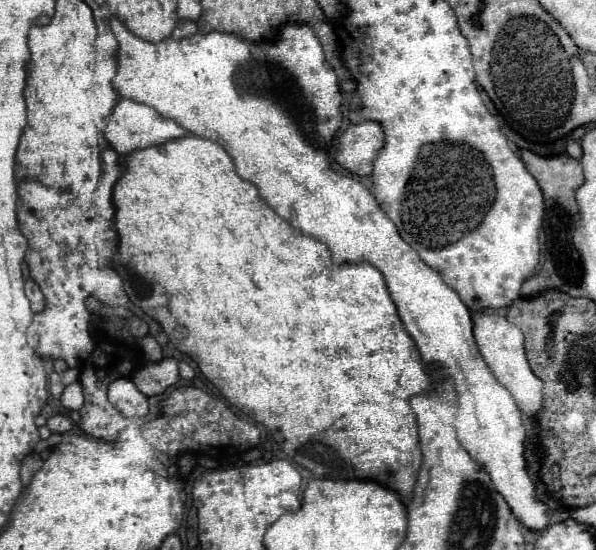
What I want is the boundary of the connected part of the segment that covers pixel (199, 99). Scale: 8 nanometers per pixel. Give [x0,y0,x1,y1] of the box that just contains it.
[110,17,549,531]

